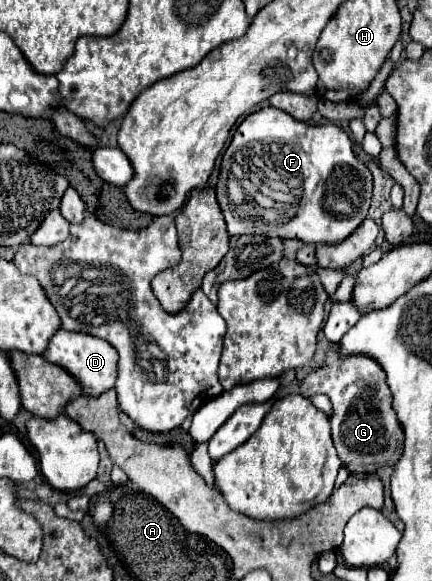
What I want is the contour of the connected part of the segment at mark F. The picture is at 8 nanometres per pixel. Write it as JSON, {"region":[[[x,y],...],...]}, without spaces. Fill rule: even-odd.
{"region":[[[262,107],[240,123],[220,167],[216,195],[230,235],[262,233],[266,237],[300,239],[304,243],[340,243],[366,219],[370,207],[372,175],[356,159],[348,133],[332,123],[298,123],[298,119],[276,107]],[[256,163],[268,167],[268,171],[260,173],[260,181],[266,177],[274,185],[240,181],[242,173],[246,173],[242,169],[248,167],[250,171],[250,165],[258,167]],[[230,185],[242,187],[242,193],[236,187],[232,191]],[[232,197],[246,199],[234,203]]]}

